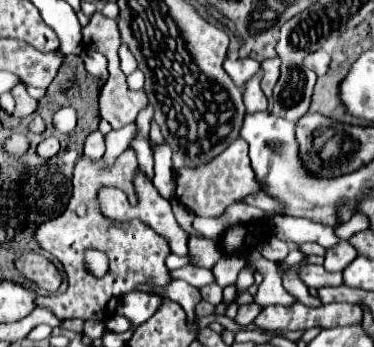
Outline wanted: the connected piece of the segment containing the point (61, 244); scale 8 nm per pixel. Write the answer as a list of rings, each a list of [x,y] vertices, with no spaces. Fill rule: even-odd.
[[[126,150],[110,170],[102,170],[102,162],[90,162],[86,156],[74,168],[74,194],[70,198],[70,206],[58,216],[38,226],[36,240],[40,246],[56,256],[66,270],[68,276],[68,292],[66,294],[52,294],[52,296],[38,295],[36,304],[48,306],[60,320],[80,318],[80,320],[106,320],[110,312],[114,312],[118,298],[134,290],[138,284],[154,284],[164,286],[170,282],[168,268],[164,266],[164,258],[170,254],[168,240],[156,234],[148,224],[130,220],[130,222],[116,222],[100,212],[98,190],[102,186],[114,186],[126,192],[132,206],[136,206],[136,190],[132,180],[136,178],[136,152]],[[98,248],[104,250],[110,258],[110,270],[104,278],[94,278],[84,268],[84,250]]]

